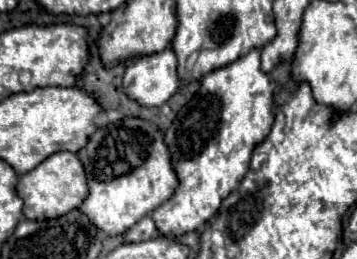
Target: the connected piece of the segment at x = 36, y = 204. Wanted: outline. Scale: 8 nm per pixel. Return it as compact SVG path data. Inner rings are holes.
M68 151L52 153L36 169L18 179L16 193L24 201L22 213L26 219L30 221L56 219L60 215L74 211L84 201L84 195L88 195L88 187L84 183L84 167L80 167L80 159L76 153Z

